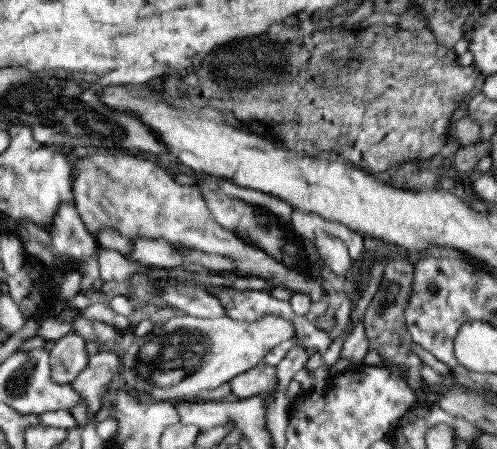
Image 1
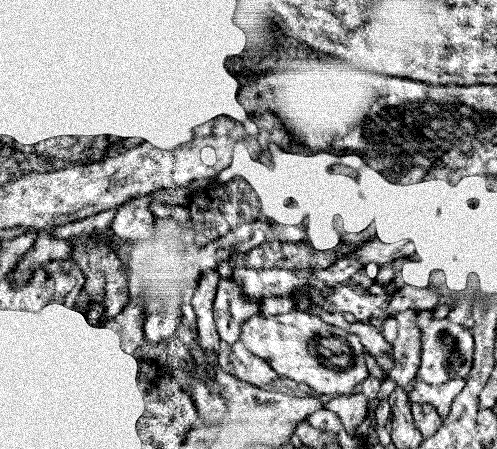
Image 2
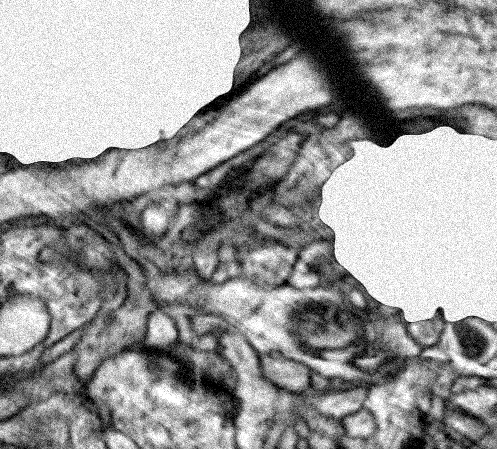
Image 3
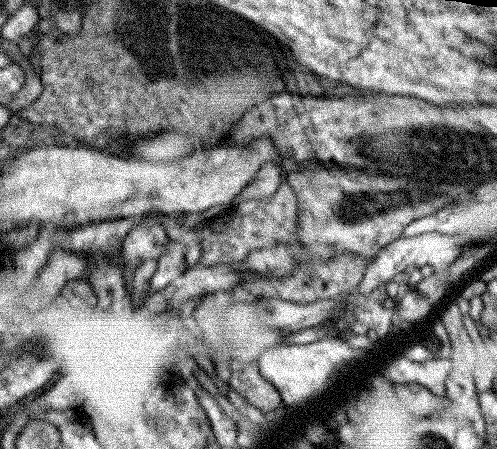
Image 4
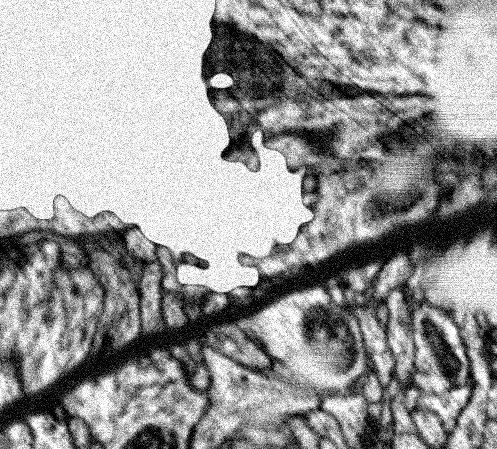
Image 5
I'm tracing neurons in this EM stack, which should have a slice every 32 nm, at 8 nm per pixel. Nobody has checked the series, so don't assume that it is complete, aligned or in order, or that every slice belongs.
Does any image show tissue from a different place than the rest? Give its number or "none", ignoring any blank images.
none

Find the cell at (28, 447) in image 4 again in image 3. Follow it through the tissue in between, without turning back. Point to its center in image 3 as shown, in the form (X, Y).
(58, 428)

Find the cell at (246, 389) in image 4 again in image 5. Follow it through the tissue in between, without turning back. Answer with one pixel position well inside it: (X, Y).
(226, 338)

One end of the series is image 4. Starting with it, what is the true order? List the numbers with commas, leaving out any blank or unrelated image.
4, 2, 5, 1, 3

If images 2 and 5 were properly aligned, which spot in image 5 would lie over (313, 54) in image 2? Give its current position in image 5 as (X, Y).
(325, 85)

